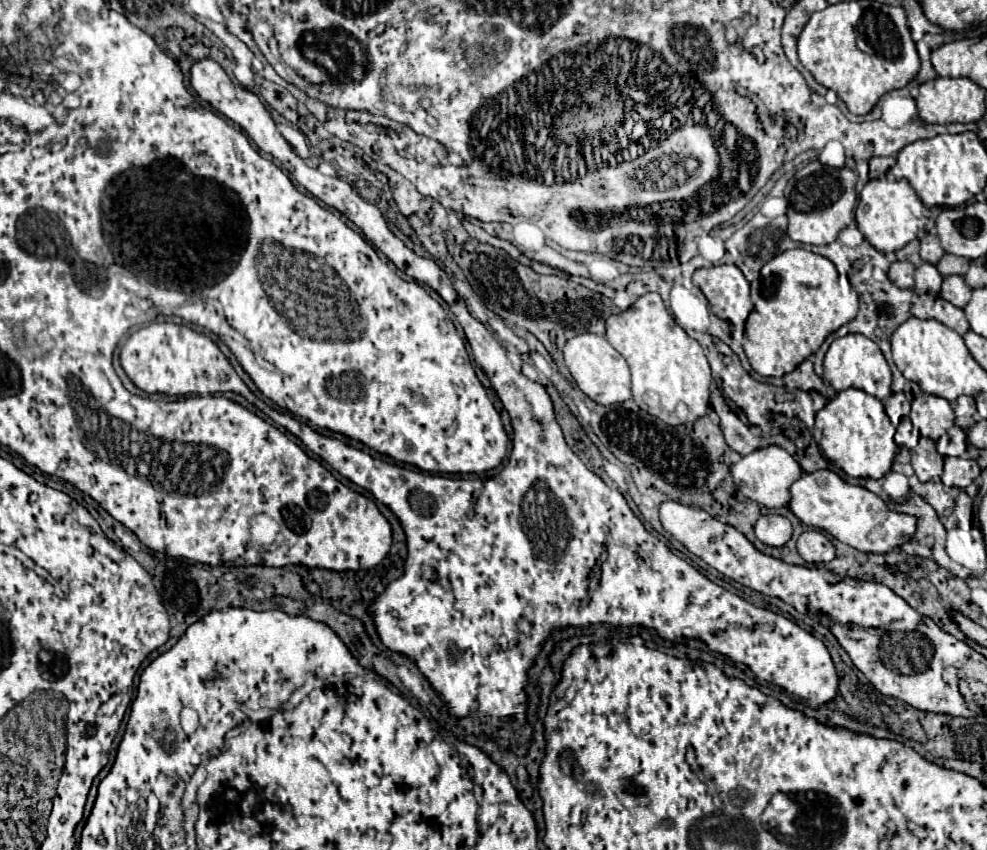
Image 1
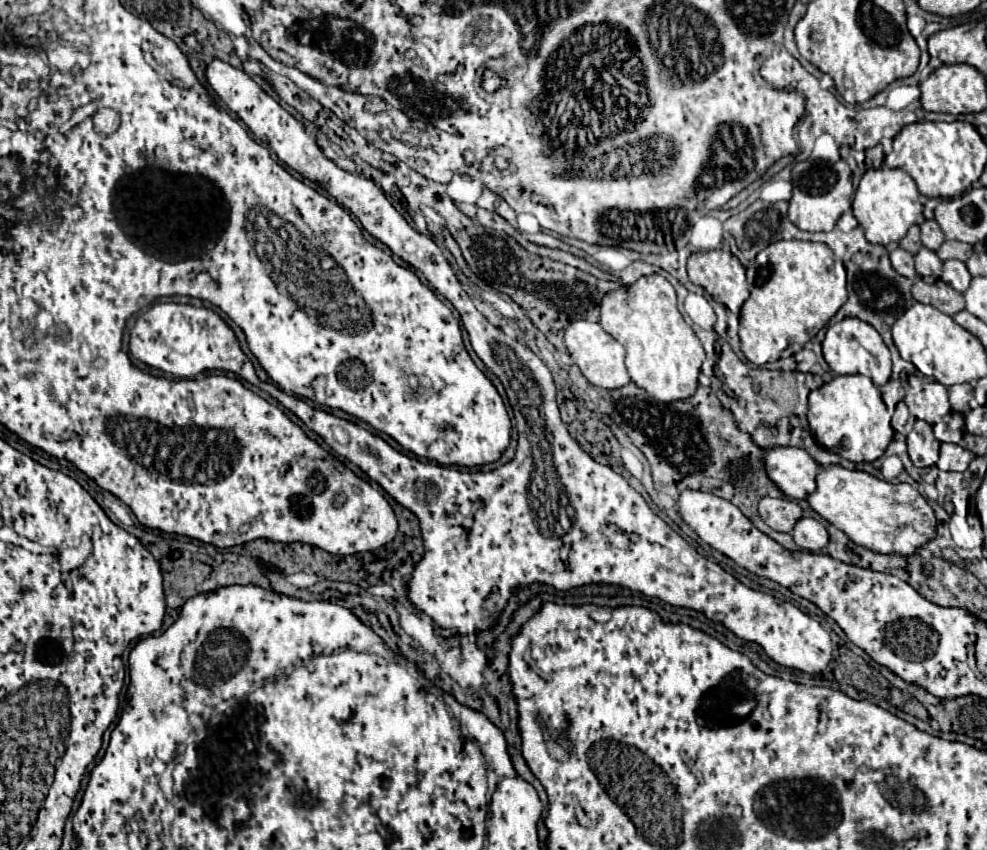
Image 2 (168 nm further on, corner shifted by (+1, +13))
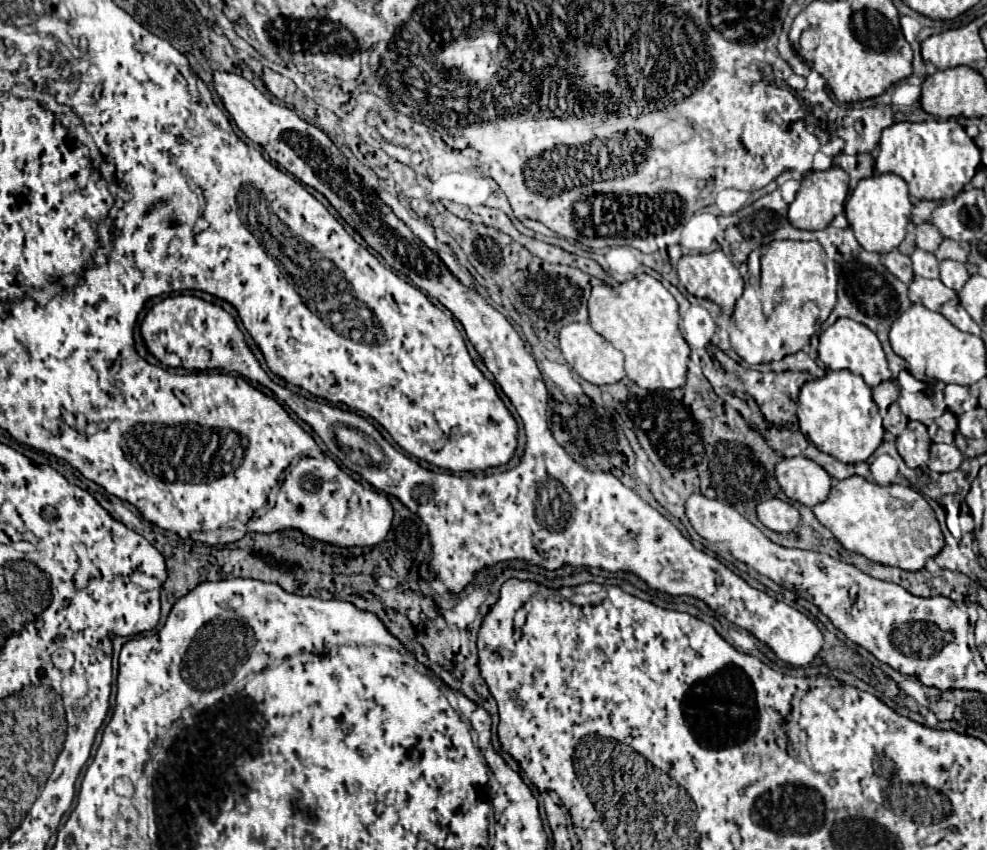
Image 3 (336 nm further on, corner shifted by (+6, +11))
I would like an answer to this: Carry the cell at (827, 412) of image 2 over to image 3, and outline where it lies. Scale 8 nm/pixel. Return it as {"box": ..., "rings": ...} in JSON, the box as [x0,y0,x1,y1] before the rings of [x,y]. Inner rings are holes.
{"box":[797,370,883,464],"rings":[[[837,370],[837,372],[827,372],[823,378],[817,378],[813,382],[805,382],[799,400],[797,400],[797,418],[801,432],[825,454],[831,454],[839,462],[845,464],[857,464],[865,462],[883,442],[883,424],[881,424],[881,414],[879,408],[871,396],[871,388],[865,384],[865,380],[849,370]]]}

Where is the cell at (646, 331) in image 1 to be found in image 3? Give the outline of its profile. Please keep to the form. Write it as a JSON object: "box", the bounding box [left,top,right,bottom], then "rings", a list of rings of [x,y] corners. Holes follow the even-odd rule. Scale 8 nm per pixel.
{"box":[589,274,689,390],"rings":[[[639,274],[619,286],[595,286],[589,298],[589,322],[597,334],[625,354],[627,376],[645,390],[675,390],[685,386],[689,344],[679,332],[679,306],[653,276]]]}

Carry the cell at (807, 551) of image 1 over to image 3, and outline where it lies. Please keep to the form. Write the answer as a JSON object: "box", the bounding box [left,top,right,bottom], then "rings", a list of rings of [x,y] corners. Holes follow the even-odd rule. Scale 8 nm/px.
{"box":[757,498,801,536],"rings":[[[779,498],[759,502],[757,504],[757,518],[769,530],[785,534],[785,536],[793,534],[795,528],[801,524],[799,512],[789,502],[783,502]]]}

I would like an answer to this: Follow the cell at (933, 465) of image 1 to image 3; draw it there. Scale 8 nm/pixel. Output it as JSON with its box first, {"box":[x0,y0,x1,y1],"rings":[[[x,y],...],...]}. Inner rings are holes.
{"box":[897,422,931,468],"rings":[[[909,422],[905,432],[897,438],[897,450],[909,468],[919,468],[929,460],[931,438],[921,422]]]}

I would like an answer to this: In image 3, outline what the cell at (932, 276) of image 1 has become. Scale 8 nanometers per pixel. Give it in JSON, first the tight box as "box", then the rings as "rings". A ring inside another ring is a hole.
{"box":[911,248,939,278],"rings":[[[917,248],[911,254],[911,260],[913,260],[915,276],[921,276],[921,278],[939,278],[939,260],[931,252],[925,252],[925,250]]]}

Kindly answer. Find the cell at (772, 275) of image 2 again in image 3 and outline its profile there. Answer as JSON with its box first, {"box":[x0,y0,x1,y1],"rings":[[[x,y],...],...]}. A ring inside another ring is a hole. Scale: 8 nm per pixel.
{"box":[731,240,837,364],"rings":[[[775,240],[769,246],[751,252],[747,260],[747,272],[743,272],[745,292],[735,304],[733,312],[733,332],[731,348],[745,360],[747,364],[763,364],[781,360],[789,354],[803,350],[809,344],[809,338],[821,328],[821,324],[829,318],[829,312],[837,304],[837,284],[827,277],[825,268],[825,250],[819,242],[795,242],[795,240]]]}

